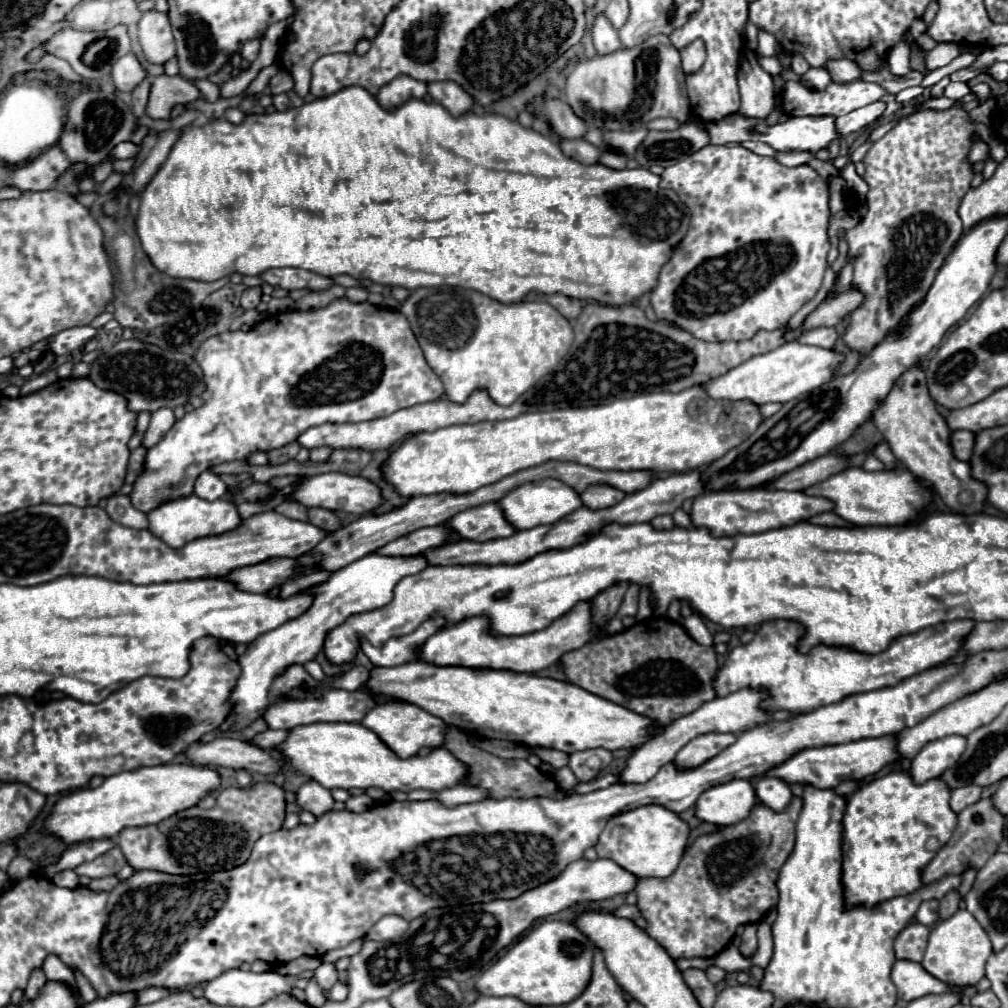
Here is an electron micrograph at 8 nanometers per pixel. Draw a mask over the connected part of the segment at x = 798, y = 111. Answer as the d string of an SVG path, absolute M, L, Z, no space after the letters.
M857 79L853 83L847 83L847 85L831 83L823 91L807 89L799 81L787 81L785 83L785 93L783 93L783 105L781 107L783 107L783 113L789 115L789 117L795 117L795 115L799 115L799 117L803 117L803 115L833 115L833 117L839 117L839 115L845 115L845 113L849 113L853 109L865 107L869 103L875 103L883 95L885 95L885 91L879 85L865 83L861 79Z

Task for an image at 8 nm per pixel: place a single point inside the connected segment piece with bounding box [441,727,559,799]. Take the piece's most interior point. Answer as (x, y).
(503, 777)

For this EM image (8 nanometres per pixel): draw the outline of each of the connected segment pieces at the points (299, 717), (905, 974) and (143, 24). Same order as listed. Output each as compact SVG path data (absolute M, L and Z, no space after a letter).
M329 689L321 699L287 699L271 703L265 713L263 721L269 729L293 729L299 725L311 725L311 723L323 723L323 721L361 721L367 711L371 711L377 705L373 697L369 697L363 691L343 691L343 689Z
M907 959L895 961L891 977L893 977L893 983L897 987L899 999L903 999L903 1001L913 1001L913 999L919 999L923 995L941 995L941 993L953 991L951 985L929 975L921 967L921 963L907 961Z
M147 11L141 21L139 21L139 43L143 47L145 59L149 63L163 65L169 59L175 57L175 41L171 39L171 25L167 23L167 13L157 13L157 11Z

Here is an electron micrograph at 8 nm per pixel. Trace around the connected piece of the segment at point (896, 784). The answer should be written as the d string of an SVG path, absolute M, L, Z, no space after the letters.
M893 771L875 781L867 783L855 791L847 801L847 811L843 817L843 885L845 885L845 903L853 905L877 905L881 901L907 895L917 891L921 883L921 869L935 857L935 853L949 841L951 833L957 827L957 813L949 805L951 789L937 777L923 785L913 783L909 773Z

